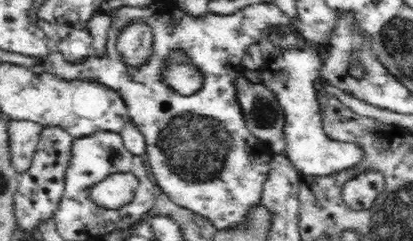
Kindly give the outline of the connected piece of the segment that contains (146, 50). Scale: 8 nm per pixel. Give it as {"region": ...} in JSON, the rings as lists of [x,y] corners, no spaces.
{"region":[[[138,22],[124,30],[118,38],[121,62],[130,69],[139,69],[149,64],[154,53],[153,29]]]}

